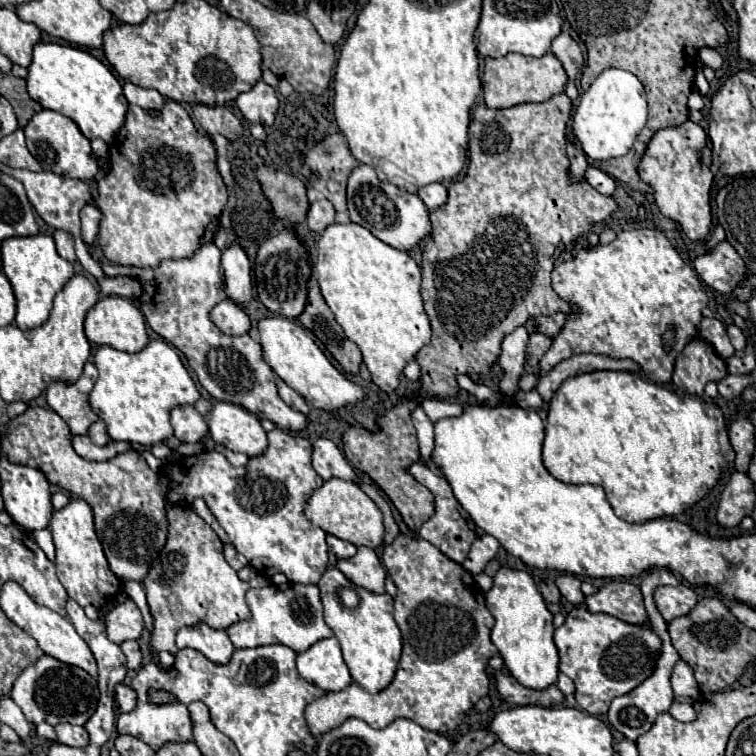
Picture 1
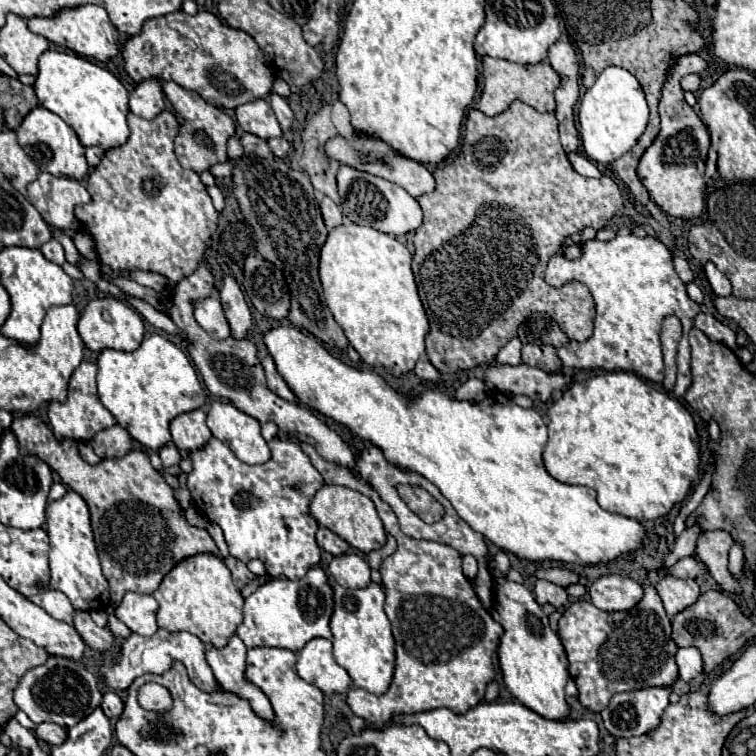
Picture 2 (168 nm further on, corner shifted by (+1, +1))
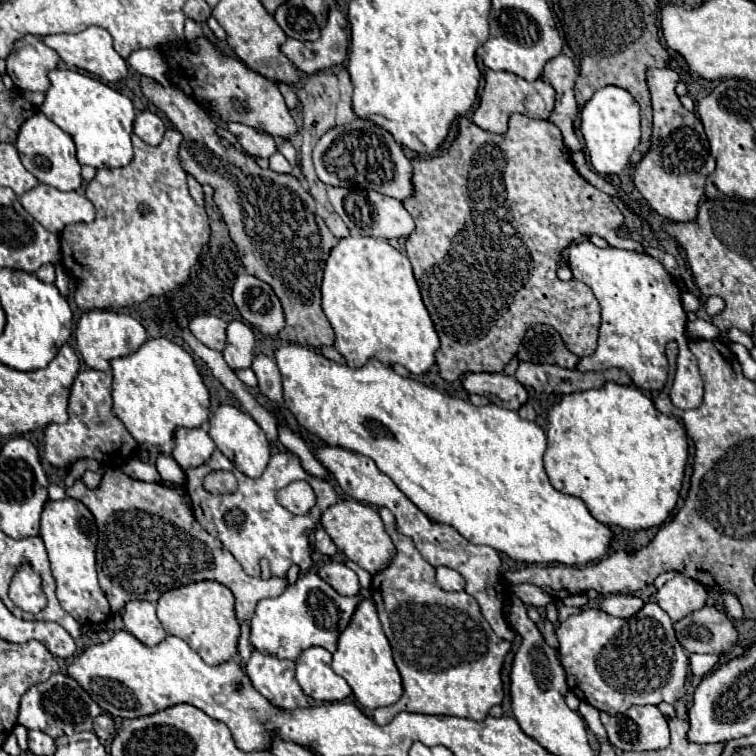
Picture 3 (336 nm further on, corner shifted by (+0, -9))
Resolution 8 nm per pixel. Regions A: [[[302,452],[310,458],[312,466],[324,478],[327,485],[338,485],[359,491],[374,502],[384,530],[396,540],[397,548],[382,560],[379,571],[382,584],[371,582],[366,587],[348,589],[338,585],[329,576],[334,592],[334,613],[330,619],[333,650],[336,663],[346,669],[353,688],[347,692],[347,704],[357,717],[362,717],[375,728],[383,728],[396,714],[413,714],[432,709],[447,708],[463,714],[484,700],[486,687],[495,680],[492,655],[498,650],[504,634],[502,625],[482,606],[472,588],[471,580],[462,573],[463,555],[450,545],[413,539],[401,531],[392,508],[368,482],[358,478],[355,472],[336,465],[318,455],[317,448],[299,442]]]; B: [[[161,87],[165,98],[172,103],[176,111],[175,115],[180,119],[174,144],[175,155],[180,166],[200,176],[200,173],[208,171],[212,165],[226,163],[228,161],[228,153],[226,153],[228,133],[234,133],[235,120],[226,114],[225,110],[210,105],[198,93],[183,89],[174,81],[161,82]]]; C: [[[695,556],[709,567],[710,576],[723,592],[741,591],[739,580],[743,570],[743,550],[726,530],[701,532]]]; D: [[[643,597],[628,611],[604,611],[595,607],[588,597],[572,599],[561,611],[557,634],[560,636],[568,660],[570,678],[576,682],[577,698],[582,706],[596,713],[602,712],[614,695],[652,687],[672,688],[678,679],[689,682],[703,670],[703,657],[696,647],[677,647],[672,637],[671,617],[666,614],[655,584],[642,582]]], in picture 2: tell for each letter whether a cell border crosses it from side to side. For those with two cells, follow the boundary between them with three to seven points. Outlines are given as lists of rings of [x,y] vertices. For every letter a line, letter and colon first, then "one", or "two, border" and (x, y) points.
A: two, border (381, 584), (383, 611), (394, 639), (393, 675), (389, 687), (379, 695), (354, 687)
B: one
C: two, border (733, 542), (728, 552), (727, 570), (734, 579), (738, 580)
D: two, border (678, 647), (674, 659), (679, 678)

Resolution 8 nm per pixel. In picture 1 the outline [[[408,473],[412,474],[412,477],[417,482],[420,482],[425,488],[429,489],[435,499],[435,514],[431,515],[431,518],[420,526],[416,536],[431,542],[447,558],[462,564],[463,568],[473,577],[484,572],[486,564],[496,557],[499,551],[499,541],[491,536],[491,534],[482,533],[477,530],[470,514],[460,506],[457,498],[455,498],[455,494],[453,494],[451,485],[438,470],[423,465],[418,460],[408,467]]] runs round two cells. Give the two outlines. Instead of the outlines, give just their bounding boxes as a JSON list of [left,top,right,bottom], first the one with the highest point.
[[408,461,479,564],[462,532,499,577]]

